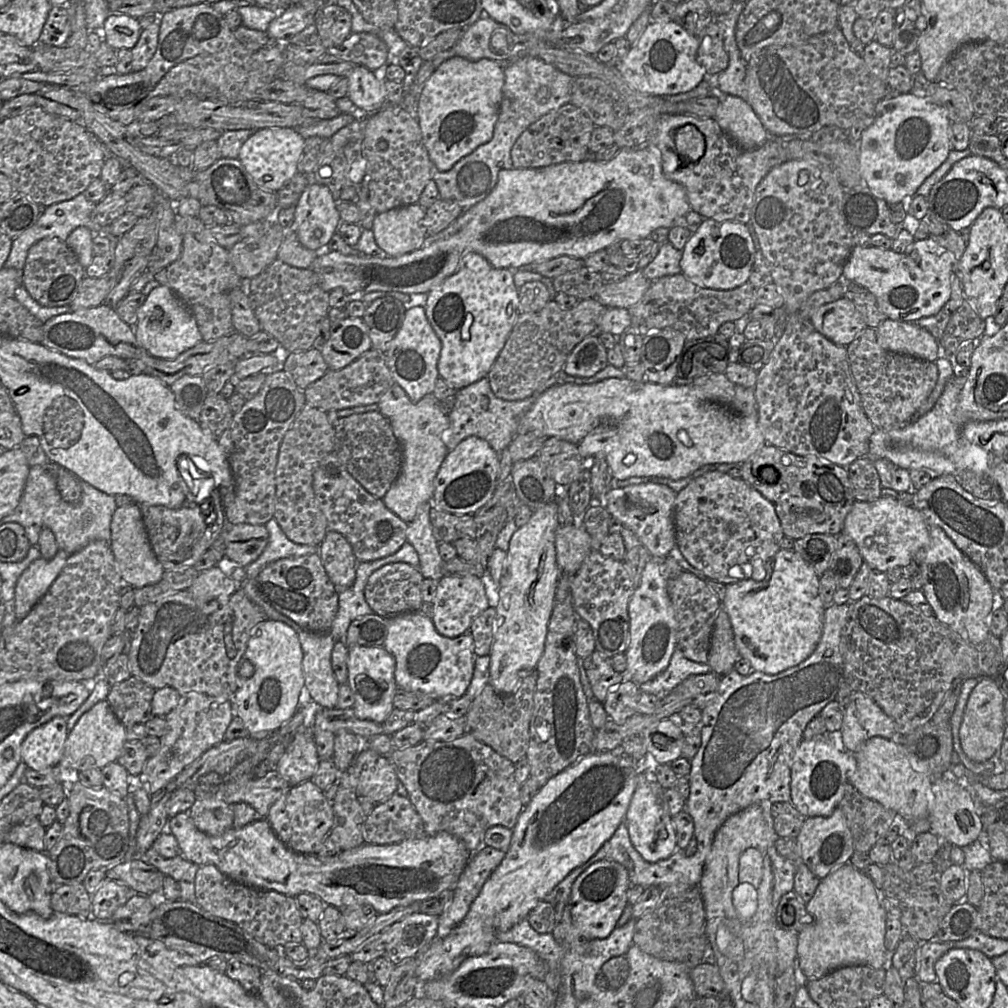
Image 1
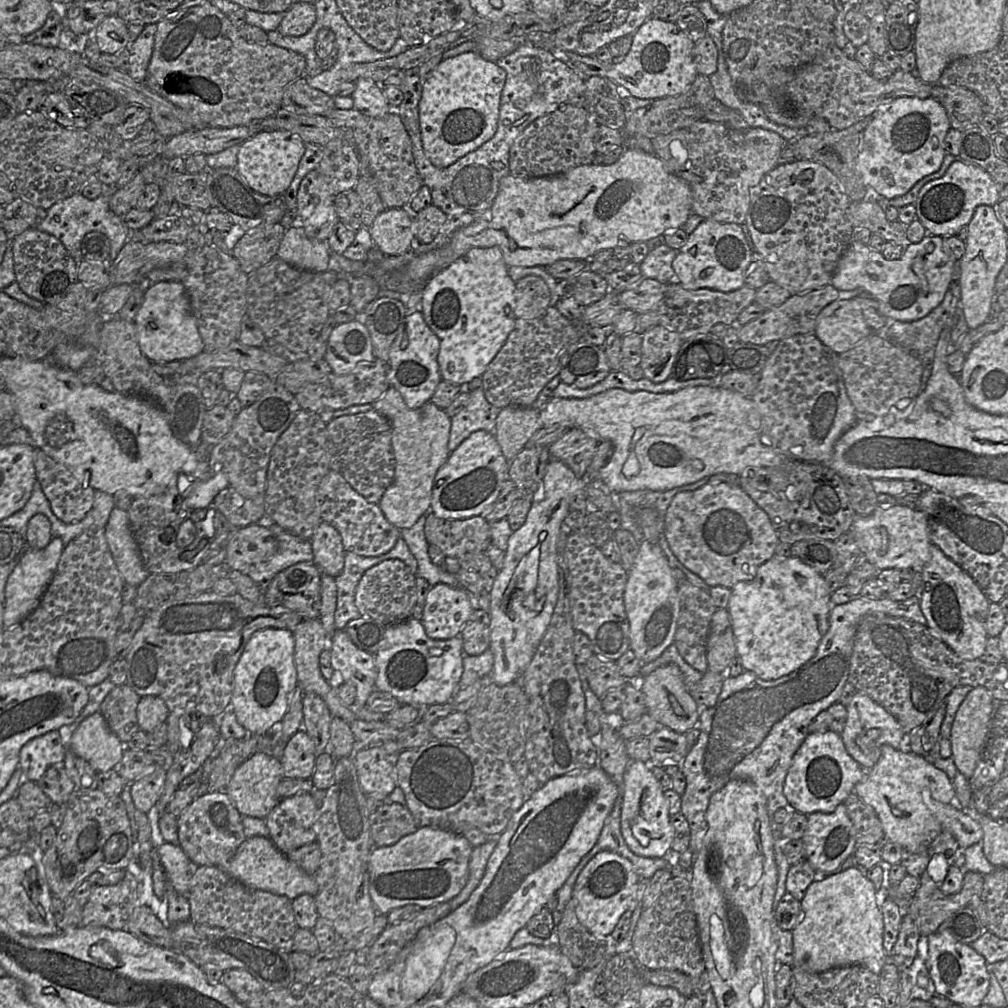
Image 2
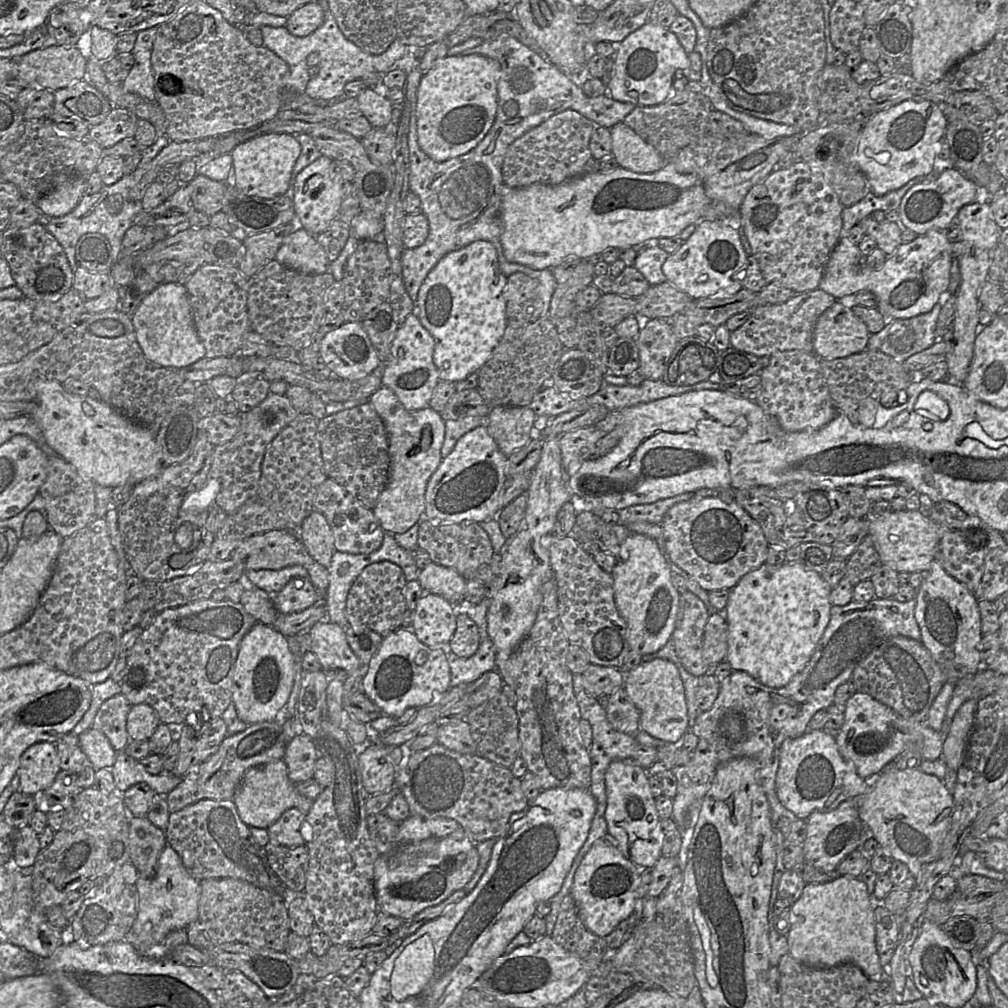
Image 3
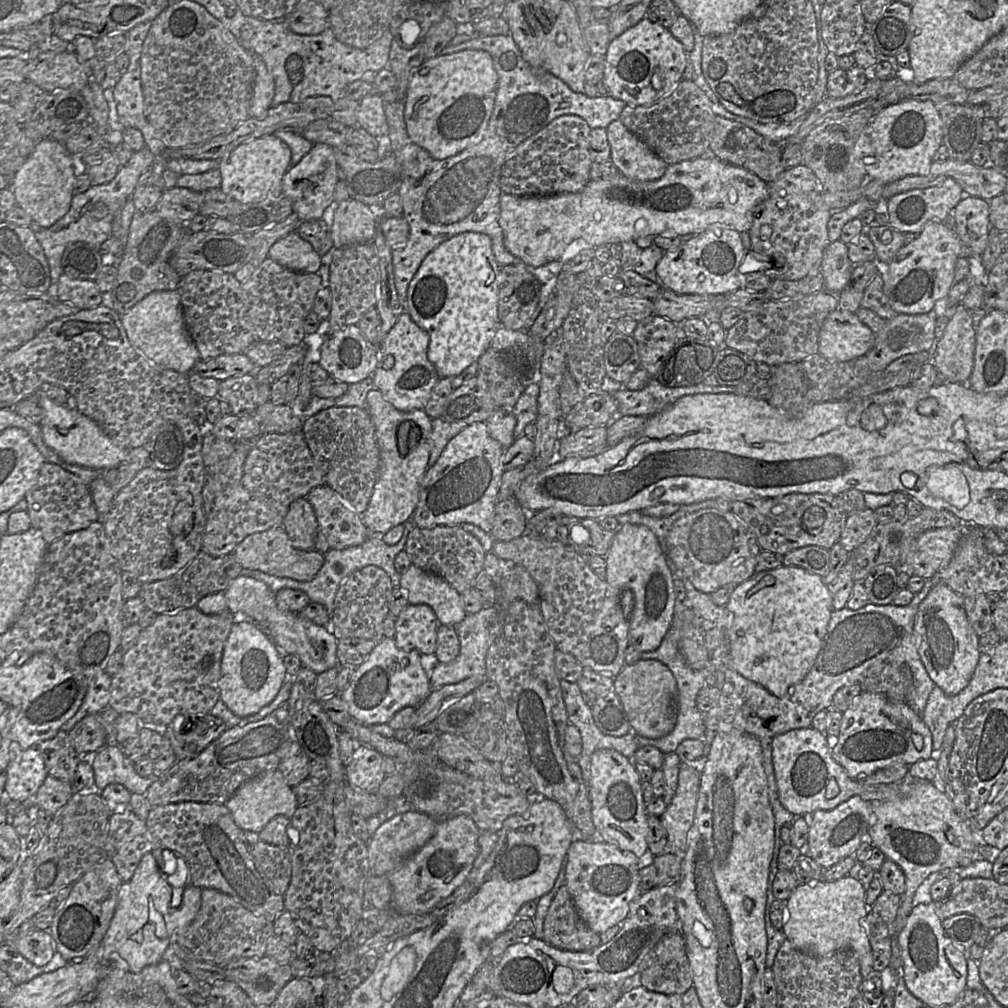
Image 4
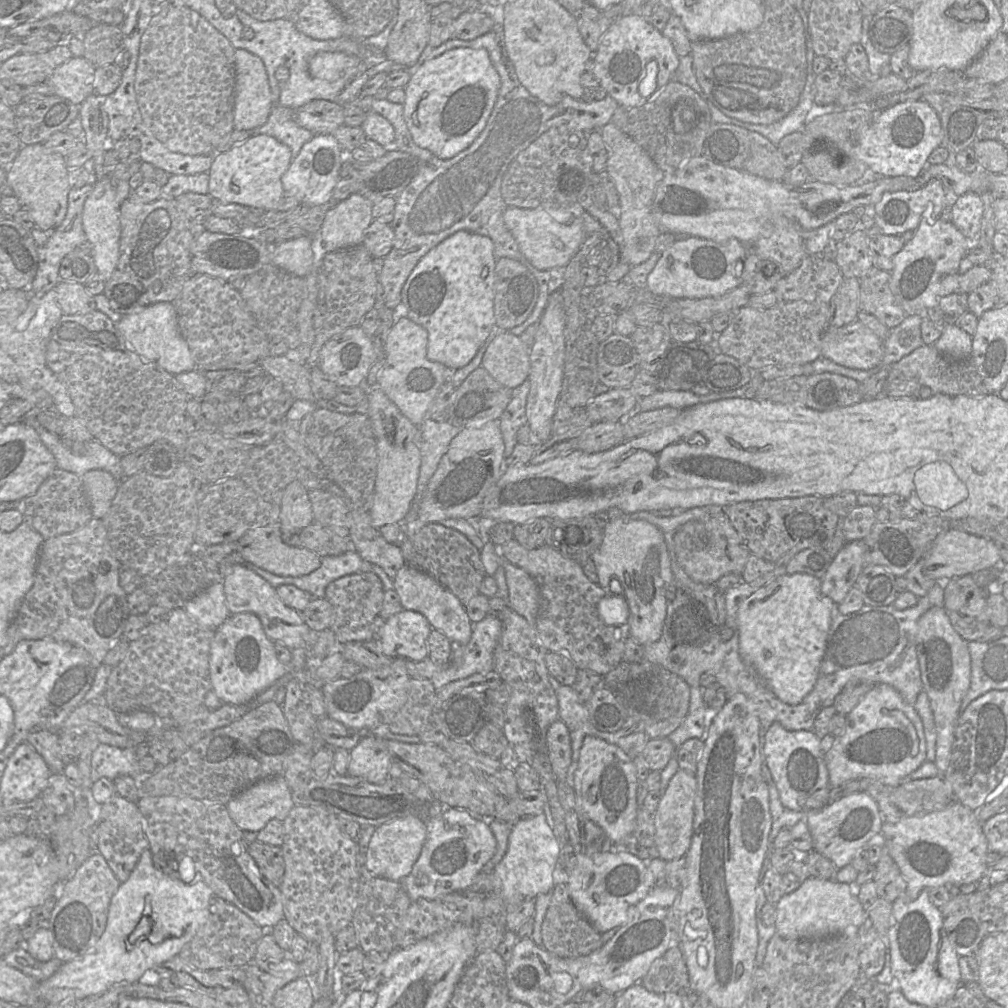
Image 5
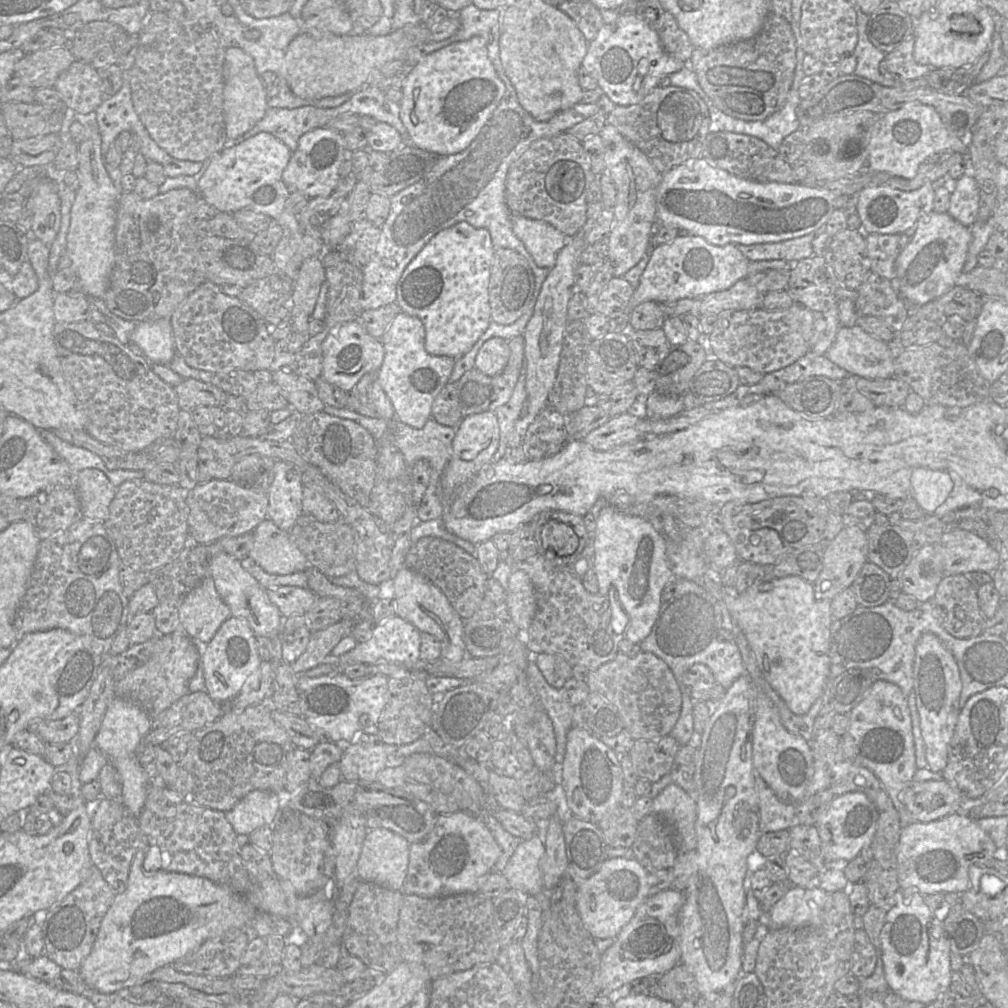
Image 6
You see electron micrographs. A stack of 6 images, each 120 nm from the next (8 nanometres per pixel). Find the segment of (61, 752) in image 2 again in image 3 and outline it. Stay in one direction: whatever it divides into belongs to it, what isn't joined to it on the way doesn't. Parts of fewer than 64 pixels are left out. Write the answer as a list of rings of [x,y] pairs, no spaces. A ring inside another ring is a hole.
[[[39,741],[30,745],[20,759],[19,789],[31,795],[39,795],[48,788],[61,770],[56,743]]]

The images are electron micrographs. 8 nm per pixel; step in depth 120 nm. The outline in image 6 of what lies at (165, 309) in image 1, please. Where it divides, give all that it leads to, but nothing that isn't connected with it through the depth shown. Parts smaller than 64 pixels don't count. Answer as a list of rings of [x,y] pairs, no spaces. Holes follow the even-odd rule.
[[[168,318],[138,322],[130,340],[151,364],[169,365],[177,353],[171,319]]]

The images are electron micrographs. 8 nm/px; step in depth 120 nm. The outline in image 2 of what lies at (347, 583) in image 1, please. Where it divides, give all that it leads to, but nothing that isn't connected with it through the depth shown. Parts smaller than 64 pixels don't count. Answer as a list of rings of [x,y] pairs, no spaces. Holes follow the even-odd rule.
[[[322,521],[316,527],[310,543],[314,556],[313,562],[320,572],[333,578],[340,575],[344,568],[346,551],[339,532]]]

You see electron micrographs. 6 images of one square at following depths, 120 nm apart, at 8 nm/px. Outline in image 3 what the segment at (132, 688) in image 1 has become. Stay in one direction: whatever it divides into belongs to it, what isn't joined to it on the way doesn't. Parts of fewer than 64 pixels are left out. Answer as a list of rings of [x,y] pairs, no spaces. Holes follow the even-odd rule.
[[[122,692],[107,699],[98,709],[92,728],[101,731],[117,751],[125,750],[129,741],[127,718],[130,703]]]

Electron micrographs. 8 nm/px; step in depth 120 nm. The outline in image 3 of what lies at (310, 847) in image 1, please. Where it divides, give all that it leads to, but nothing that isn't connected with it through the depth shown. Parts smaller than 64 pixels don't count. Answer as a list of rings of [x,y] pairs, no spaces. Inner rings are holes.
[[[298,808],[285,810],[280,817],[267,828],[269,841],[285,846],[299,846],[306,844],[301,833],[301,826],[306,815]]]

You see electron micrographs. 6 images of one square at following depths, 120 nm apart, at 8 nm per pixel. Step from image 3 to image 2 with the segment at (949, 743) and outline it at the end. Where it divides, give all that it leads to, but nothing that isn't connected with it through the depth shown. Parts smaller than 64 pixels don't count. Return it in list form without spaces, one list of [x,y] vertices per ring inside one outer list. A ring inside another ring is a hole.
[[[978,686],[966,695],[956,712],[949,738],[952,750],[951,758],[957,770],[968,779],[973,775],[987,744],[996,704],[991,693],[986,688]]]

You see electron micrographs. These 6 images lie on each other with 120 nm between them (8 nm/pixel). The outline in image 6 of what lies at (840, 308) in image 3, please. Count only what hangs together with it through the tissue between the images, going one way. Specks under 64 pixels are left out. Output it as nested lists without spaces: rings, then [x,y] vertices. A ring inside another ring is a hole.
[[[856,324],[852,327],[840,327],[825,356],[849,375],[880,380],[894,377],[894,359],[897,351],[895,343],[888,344],[868,334]]]

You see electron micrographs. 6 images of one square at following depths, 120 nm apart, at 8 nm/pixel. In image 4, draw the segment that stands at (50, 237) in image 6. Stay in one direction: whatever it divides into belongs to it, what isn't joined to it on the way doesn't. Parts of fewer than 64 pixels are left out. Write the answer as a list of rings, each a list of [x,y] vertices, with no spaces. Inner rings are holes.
[[[49,138],[42,139],[16,171],[8,189],[13,192],[17,205],[33,221],[42,228],[49,228],[69,211],[75,195],[76,177],[87,172],[88,167],[82,161],[82,153],[70,154],[63,143]]]

